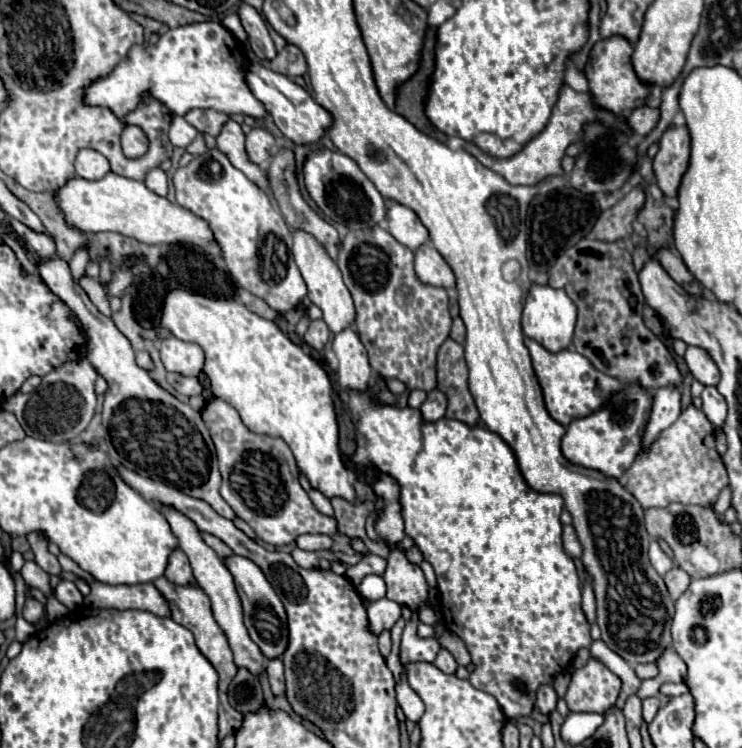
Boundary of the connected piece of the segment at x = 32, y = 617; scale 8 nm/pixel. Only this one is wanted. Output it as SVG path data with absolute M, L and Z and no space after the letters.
M27 598L25 602L25 608L23 608L23 618L31 624L37 624L41 618L43 618L43 604L39 604L37 600L33 598Z

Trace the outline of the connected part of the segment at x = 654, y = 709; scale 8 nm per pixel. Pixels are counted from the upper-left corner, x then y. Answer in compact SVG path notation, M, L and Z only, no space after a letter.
M647 698L647 700L643 700L643 720L649 724L655 718L655 714L659 712L659 708L661 708L659 698Z

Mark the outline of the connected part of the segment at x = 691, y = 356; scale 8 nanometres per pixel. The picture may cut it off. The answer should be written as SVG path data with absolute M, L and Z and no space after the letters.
M689 346L685 352L685 362L689 366L689 372L697 382L703 386L717 386L719 384L719 370L711 358L707 358L705 350L699 350L695 346Z

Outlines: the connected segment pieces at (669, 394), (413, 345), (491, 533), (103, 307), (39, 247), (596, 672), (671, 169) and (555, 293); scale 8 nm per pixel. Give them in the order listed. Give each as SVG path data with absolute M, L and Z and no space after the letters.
M663 386L655 392L655 400L653 400L653 408L651 408L651 418L647 422L645 428L645 436L643 436L643 446L649 446L649 442L653 442L661 430L665 430L667 426L671 426L681 412L681 392L677 386Z
M381 226L367 230L349 232L339 248L339 270L343 274L343 282L347 284L357 310L357 332L363 342L371 368L383 378L399 378L407 384L407 388L419 388L431 392L435 388L435 356L439 346L447 340L451 332L451 316L447 310L447 292L443 288L419 284L415 274L415 254L399 244L387 230Z
M349 392L349 408L359 418L357 430L363 436L363 444L359 444L359 448L353 456L353 462L359 464L359 466L379 468L379 470L391 474L393 478L397 478L397 482L401 486L401 504L403 504L401 514L403 514L403 520L405 520L405 534L415 540L415 546L423 552L425 560L431 562L431 566L435 568L437 588L441 592L445 626L465 642L465 646L471 654L471 662L475 664L475 670L471 672L469 682L475 688L495 696L495 700L499 702L507 720L529 716L535 710L535 694L537 694L539 686L551 684L553 678L569 666L569 662L573 660L577 650L589 648L591 642L593 642L591 634L589 634L589 622L585 620L585 614L581 610L579 574L577 574L575 562L565 554L563 542L561 542L563 524L561 524L559 516L561 516L561 510L563 510L563 500L557 494L541 494L541 492L531 490L527 486L527 482L523 480L519 468L517 468L517 460L515 460L515 454L509 448L509 444L501 436L497 436L495 432L491 432L483 426L469 428L467 424L463 424L459 420L449 420L449 418L441 418L437 422L427 424L427 422L421 420L419 410L397 408L397 406L381 406L369 396L369 392L365 392L365 394Z
M81 276L81 278L79 278L79 286L87 292L87 296L91 298L91 302L95 302L95 306L99 308L101 314L111 316L109 300L107 300L107 294L105 294L103 286L99 284L99 280L95 280L95 278L91 278L91 276Z
M9 220L11 222L11 226L15 228L15 232L27 242L27 246L37 254L37 258L39 260L43 260L43 258L51 258L53 254L55 254L55 240L53 240L53 236L49 234L49 232L35 232L35 230L31 230L29 226L25 226L25 224L21 224L19 220Z
M599 660L589 662L573 670L571 684L565 694L565 702L573 712L597 712L609 710L621 692L621 678L607 670Z
M669 126L653 158L653 172L657 186L665 196L677 196L677 186L689 162L689 132L685 126Z
M533 284L529 294L527 294L527 300L525 300L521 322L523 322L523 334L525 336L537 340L549 352L561 352L561 350L567 350L571 346L575 322L577 322L577 308L567 298L565 290L555 290L551 286Z

